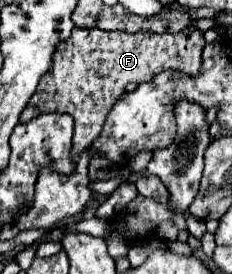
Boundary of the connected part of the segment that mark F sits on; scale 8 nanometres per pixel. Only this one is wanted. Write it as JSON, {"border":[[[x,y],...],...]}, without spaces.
{"border":[[[73,28],[69,40],[59,44],[53,66],[43,80],[31,104],[21,112],[21,122],[29,122],[43,112],[67,112],[75,118],[75,162],[79,152],[99,138],[107,114],[113,104],[125,94],[129,82],[147,82],[155,74],[177,68],[183,74],[197,76],[201,70],[201,52],[205,46],[203,32],[183,30],[177,34],[153,34],[153,32],[109,32],[101,28]]]}

